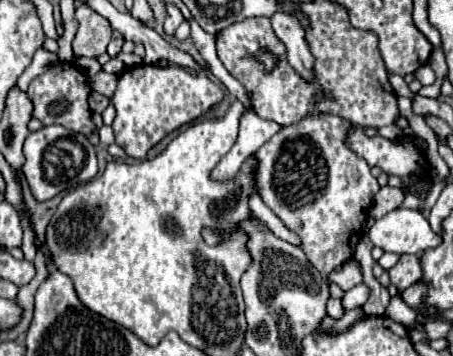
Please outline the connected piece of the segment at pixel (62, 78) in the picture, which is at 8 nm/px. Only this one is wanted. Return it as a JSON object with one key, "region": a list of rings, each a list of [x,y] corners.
{"region":[[[57,62],[47,72],[43,72],[41,76],[31,80],[27,96],[33,102],[33,116],[37,120],[41,120],[45,126],[61,124],[61,126],[69,126],[69,130],[73,130],[73,132],[91,136],[95,132],[95,124],[93,124],[91,108],[87,104],[89,92],[91,92],[89,80],[75,64]]]}

